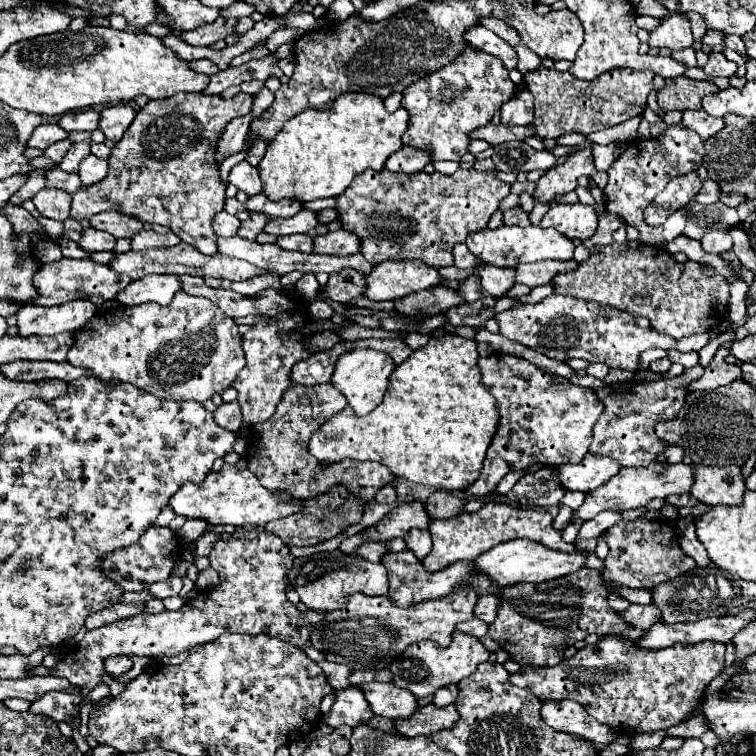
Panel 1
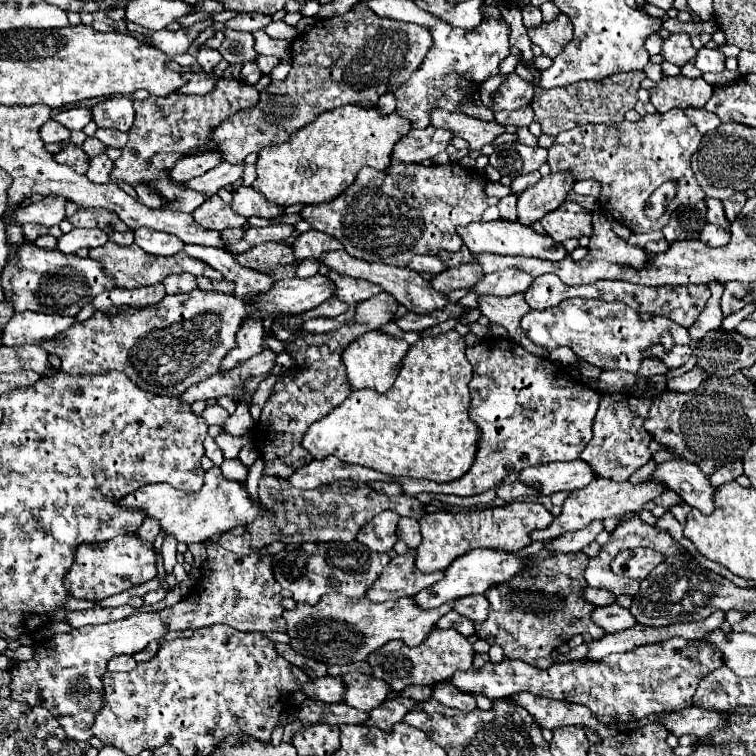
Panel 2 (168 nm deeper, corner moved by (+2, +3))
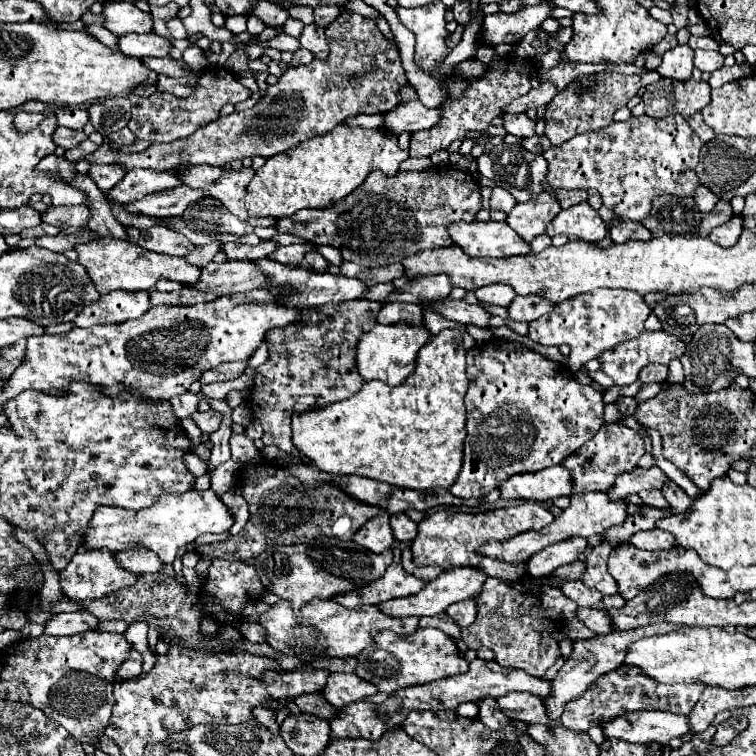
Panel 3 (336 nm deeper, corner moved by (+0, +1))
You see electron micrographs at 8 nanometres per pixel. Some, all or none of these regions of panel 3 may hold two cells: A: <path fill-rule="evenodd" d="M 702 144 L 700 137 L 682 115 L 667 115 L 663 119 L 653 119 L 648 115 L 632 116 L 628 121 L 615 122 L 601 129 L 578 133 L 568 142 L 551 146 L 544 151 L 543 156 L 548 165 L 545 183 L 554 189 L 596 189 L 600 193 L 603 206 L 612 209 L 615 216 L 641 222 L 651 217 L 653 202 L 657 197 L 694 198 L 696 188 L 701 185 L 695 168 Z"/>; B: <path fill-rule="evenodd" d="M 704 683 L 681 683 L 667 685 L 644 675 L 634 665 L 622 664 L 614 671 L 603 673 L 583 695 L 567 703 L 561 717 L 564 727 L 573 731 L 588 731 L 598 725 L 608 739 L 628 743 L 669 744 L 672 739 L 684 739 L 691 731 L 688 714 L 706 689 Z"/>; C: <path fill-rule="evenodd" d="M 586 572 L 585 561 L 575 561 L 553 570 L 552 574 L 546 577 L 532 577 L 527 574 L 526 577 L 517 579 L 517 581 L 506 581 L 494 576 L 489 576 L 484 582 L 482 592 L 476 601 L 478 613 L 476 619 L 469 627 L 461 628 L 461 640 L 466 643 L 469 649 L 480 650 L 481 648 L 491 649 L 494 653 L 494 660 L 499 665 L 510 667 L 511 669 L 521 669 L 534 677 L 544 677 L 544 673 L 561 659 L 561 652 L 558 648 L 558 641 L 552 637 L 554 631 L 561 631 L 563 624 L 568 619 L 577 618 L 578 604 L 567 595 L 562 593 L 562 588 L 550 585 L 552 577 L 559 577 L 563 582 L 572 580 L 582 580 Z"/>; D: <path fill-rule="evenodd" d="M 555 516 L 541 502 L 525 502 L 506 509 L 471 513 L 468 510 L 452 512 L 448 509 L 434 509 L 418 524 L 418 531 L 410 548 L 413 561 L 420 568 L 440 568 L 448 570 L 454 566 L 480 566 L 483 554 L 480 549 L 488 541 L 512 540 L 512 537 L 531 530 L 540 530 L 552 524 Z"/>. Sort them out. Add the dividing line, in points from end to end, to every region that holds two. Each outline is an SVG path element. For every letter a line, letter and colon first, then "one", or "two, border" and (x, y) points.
A: one
B: two, border (687, 716), (665, 710), (640, 709), (614, 716), (601, 727)
C: one
D: one

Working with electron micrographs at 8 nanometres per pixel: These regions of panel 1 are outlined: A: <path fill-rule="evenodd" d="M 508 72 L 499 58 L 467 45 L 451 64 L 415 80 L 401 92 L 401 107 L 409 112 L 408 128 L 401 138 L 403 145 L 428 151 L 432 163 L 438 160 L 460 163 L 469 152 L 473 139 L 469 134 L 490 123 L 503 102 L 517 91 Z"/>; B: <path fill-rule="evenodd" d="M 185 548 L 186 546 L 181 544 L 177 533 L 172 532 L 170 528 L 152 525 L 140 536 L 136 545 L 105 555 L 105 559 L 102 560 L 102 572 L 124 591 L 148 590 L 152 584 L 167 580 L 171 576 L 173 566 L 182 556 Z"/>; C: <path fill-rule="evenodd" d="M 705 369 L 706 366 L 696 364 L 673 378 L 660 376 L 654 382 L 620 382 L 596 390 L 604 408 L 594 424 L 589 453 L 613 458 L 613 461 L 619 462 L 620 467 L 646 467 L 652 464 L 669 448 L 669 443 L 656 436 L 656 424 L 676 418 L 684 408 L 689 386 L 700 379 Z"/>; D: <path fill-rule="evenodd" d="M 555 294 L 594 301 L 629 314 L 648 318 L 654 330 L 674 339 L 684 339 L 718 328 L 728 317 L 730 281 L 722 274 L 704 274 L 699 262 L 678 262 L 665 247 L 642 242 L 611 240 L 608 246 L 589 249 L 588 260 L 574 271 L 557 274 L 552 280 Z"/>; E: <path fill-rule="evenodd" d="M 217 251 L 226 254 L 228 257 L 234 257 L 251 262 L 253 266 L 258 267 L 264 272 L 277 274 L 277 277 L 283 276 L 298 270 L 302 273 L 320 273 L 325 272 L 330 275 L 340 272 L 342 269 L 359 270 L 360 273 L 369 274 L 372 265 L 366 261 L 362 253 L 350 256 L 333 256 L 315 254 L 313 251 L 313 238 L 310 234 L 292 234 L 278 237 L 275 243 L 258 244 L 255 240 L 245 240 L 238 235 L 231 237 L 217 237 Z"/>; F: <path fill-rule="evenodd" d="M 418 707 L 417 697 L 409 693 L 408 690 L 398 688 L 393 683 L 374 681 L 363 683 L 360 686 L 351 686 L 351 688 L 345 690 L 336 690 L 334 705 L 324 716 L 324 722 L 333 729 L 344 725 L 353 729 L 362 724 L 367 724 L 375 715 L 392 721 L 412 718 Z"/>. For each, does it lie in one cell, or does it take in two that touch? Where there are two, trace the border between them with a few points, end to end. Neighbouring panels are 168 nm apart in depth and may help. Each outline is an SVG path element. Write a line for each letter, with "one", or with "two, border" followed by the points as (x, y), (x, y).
A: one
B: one
C: one
D: one
E: two, border (275, 242), (278, 246), (288, 250), (313, 251)
F: two, border (359, 686), (368, 707), (375, 714)

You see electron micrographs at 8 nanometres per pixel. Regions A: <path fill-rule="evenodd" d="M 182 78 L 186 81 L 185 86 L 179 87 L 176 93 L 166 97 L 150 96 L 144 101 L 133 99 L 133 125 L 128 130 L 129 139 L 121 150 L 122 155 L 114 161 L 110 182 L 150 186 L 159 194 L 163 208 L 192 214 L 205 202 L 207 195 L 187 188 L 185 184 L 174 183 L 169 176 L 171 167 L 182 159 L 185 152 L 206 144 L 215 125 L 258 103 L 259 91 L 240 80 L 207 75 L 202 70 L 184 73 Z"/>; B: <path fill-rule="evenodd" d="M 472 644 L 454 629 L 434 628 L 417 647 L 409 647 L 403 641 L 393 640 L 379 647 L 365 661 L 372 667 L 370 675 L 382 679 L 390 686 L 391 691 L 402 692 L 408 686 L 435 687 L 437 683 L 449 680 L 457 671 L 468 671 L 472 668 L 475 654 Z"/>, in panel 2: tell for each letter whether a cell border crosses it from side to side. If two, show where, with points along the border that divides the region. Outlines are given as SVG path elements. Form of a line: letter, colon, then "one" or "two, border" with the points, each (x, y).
A: two, border (220, 77), (210, 90), (201, 95), (176, 93)
B: one

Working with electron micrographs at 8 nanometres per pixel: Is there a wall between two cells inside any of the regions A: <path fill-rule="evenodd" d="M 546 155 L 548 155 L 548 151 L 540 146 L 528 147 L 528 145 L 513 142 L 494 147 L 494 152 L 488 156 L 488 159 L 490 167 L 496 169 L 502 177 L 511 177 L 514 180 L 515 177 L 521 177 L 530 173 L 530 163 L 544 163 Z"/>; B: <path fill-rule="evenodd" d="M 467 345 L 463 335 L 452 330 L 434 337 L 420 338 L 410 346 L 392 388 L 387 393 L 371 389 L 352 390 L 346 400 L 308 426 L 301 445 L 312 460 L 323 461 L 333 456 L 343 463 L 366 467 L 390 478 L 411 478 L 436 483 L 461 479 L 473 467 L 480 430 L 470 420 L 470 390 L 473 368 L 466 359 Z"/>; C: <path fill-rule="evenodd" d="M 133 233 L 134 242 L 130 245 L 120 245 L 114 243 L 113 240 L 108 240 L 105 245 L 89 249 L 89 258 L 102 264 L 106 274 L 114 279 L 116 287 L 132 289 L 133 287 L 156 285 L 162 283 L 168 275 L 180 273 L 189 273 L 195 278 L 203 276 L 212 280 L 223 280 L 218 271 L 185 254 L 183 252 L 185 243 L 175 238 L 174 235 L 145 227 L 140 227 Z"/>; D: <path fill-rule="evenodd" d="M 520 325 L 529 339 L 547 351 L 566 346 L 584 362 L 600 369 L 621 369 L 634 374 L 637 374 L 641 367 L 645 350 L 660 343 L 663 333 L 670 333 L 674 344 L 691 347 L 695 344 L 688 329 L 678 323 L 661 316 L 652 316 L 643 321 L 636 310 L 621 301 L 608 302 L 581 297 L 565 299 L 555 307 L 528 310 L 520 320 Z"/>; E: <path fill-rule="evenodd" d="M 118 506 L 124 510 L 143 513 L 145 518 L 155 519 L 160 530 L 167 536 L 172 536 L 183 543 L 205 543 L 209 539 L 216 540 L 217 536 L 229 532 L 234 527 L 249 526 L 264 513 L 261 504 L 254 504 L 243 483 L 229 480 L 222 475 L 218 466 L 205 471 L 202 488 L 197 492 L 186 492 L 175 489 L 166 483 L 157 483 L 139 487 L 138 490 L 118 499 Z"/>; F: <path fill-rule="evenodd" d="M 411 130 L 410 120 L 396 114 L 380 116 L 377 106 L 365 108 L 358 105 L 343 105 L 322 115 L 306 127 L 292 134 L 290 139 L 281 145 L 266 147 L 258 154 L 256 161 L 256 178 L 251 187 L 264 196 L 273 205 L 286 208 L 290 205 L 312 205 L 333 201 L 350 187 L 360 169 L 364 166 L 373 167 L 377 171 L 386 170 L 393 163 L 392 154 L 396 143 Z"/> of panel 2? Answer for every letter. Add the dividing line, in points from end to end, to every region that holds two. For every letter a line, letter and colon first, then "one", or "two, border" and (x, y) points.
A: one
B: one
C: two, border (134, 242), (143, 250), (154, 255), (169, 256), (180, 251), (182, 252)
D: one
E: one
F: one

